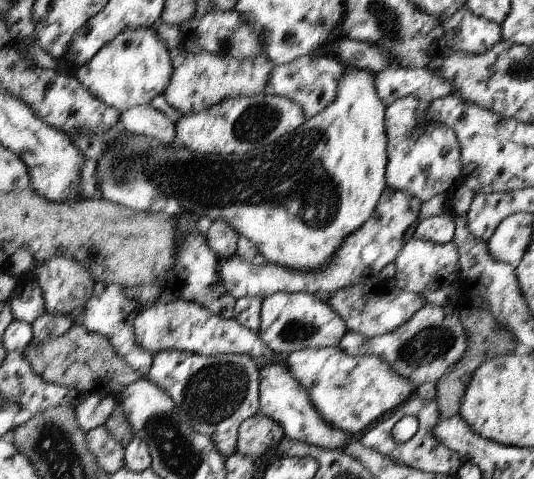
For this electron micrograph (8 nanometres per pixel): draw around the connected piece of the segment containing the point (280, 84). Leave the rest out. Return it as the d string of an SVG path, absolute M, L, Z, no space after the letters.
M304 55L304 57L296 59L296 61L274 66L265 93L291 99L302 108L306 120L312 119L336 99L336 87L338 87L338 81L344 75L346 68L336 57Z

